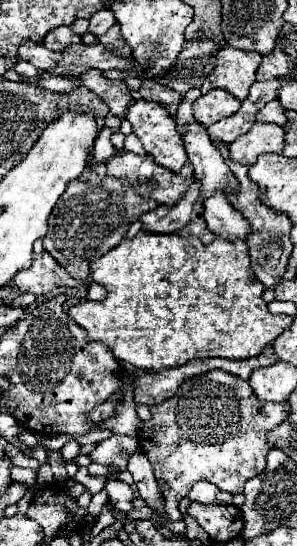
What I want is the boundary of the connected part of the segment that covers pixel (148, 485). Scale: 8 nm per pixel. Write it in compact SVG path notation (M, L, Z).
M136 448L136 452L128 460L128 470L134 476L134 484L136 484L136 490L138 490L140 498L144 498L148 502L148 506L152 506L156 512L160 512L164 516L164 504L160 504L162 494L156 488L156 478L154 478L152 464L148 462L146 454L140 452L140 448Z

